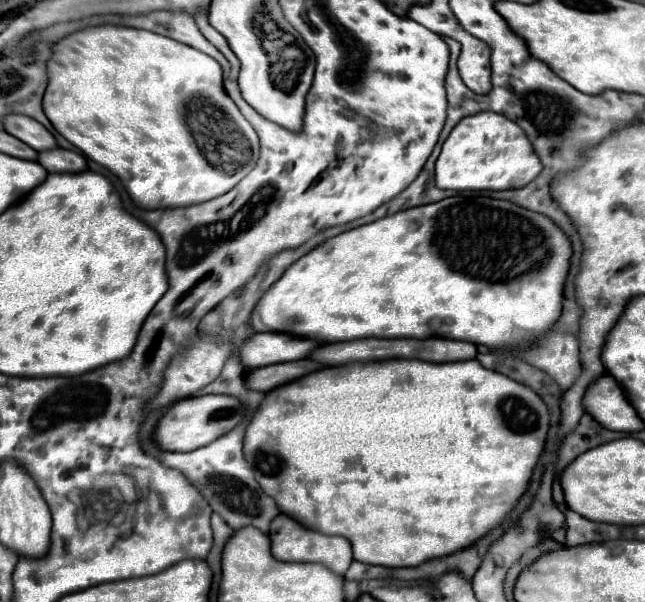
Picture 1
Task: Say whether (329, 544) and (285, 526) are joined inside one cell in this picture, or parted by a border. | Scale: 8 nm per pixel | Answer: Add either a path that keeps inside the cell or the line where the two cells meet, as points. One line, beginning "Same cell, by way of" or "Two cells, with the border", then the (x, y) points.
Same cell, by way of (307, 534)

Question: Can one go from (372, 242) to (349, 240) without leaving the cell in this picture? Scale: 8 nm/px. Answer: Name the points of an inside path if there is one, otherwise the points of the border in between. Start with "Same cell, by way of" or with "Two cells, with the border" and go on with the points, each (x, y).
Same cell, by way of (361, 242)

